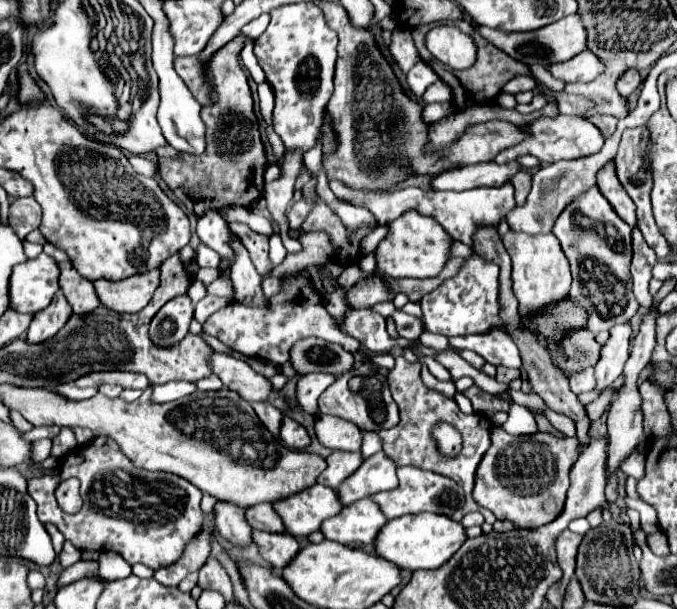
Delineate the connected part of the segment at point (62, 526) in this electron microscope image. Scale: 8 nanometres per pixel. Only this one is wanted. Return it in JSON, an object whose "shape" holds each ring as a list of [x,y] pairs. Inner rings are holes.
{"shape":[[[99,436],[87,446],[67,452],[61,460],[61,466],[45,470],[41,476],[29,478],[27,484],[29,484],[29,496],[37,502],[37,514],[43,524],[47,522],[55,524],[59,532],[65,536],[65,540],[69,540],[77,550],[95,550],[95,552],[111,550],[121,554],[125,562],[131,566],[141,562],[153,570],[159,570],[161,566],[173,564],[181,556],[185,544],[201,530],[201,524],[203,524],[203,512],[199,508],[199,502],[201,502],[199,488],[195,488],[191,482],[175,474],[147,472],[147,470],[135,468],[121,454],[115,440],[105,436]],[[73,476],[81,482],[81,500],[83,500],[83,506],[77,512],[77,520],[73,520],[73,514],[63,512],[55,502],[55,488],[59,486],[59,482]]]}

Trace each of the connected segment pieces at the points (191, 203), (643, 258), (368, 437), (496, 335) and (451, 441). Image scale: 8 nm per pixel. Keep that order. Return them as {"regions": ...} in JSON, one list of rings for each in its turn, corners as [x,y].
{"regions":[[[[239,34],[227,46],[223,46],[207,64],[207,70],[213,74],[219,92],[219,102],[213,106],[207,106],[207,86],[201,78],[205,68],[197,62],[199,58],[175,58],[177,74],[183,78],[191,94],[203,104],[201,118],[207,126],[207,148],[199,156],[179,154],[177,160],[159,158],[159,164],[161,178],[173,190],[173,194],[197,216],[205,214],[207,210],[221,210],[223,206],[249,206],[263,194],[257,190],[263,186],[261,174],[267,168],[267,160],[259,138],[259,124],[253,114],[253,98],[247,86],[247,76],[239,66],[239,52],[243,50],[247,40],[249,38],[245,34]]],[[[633,228],[633,260],[631,260],[631,280],[633,280],[633,292],[637,296],[637,302],[643,308],[653,306],[653,296],[649,294],[649,280],[651,270],[657,262],[655,252],[645,244],[639,228]]],[[[363,432],[363,444],[361,444],[361,454],[363,458],[369,458],[373,454],[377,454],[379,448],[379,436],[373,432]]],[[[493,330],[489,334],[471,334],[471,336],[459,336],[459,338],[449,338],[449,344],[453,348],[467,348],[477,352],[479,356],[485,358],[485,362],[493,364],[495,368],[505,366],[505,368],[521,368],[521,356],[519,348],[513,344],[509,334]]],[[[441,422],[441,424],[435,426],[433,438],[437,440],[439,450],[443,454],[447,454],[447,456],[455,456],[461,450],[461,436],[459,436],[459,432],[453,426],[445,424],[445,422]]]]}

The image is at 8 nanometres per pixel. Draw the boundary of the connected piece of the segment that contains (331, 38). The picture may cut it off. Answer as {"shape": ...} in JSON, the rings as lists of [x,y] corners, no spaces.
{"shape":[[[313,2],[275,8],[271,12],[271,24],[255,40],[255,56],[275,92],[273,128],[281,136],[285,148],[299,148],[305,152],[315,146],[325,106],[333,94],[337,42],[337,34],[329,28],[325,12]]]}

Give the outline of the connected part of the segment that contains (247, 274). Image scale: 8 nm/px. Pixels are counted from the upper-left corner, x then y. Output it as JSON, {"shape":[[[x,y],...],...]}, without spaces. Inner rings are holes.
{"shape":[[[229,230],[229,234],[233,236],[233,252],[235,252],[235,262],[229,268],[233,288],[235,288],[235,300],[243,304],[257,304],[257,306],[265,304],[267,298],[263,296],[261,290],[261,276],[253,268],[247,248],[241,244],[241,240],[233,230]]]}

